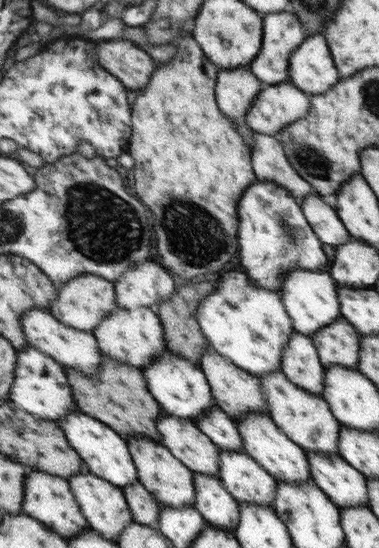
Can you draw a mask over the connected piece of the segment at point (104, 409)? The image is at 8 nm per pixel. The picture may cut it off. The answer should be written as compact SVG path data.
M103 354L101 365L96 374L86 374L72 367L65 367L74 400L86 414L102 418L108 426L122 436L144 435L161 442L157 420L165 414L161 403L149 391L149 383L142 369Z

